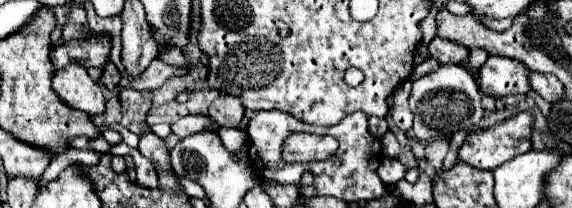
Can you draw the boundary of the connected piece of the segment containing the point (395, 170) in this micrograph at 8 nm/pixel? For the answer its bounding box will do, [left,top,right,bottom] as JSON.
[379,158,405,186]

